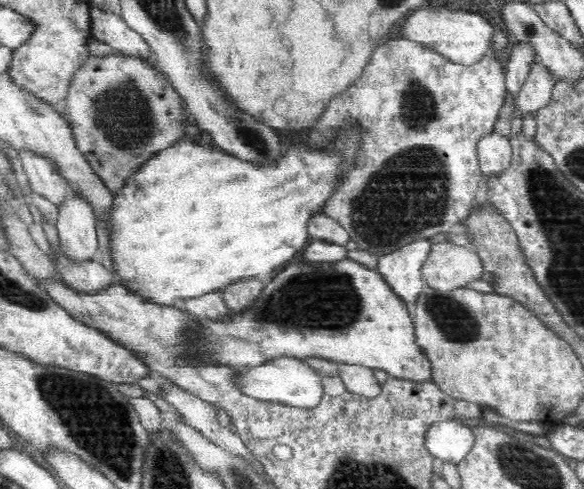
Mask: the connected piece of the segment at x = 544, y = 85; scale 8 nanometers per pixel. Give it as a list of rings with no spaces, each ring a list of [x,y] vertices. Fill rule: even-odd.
[[[534,58],[529,65],[527,79],[516,97],[516,107],[523,113],[537,111],[551,101],[555,77],[540,59]]]

